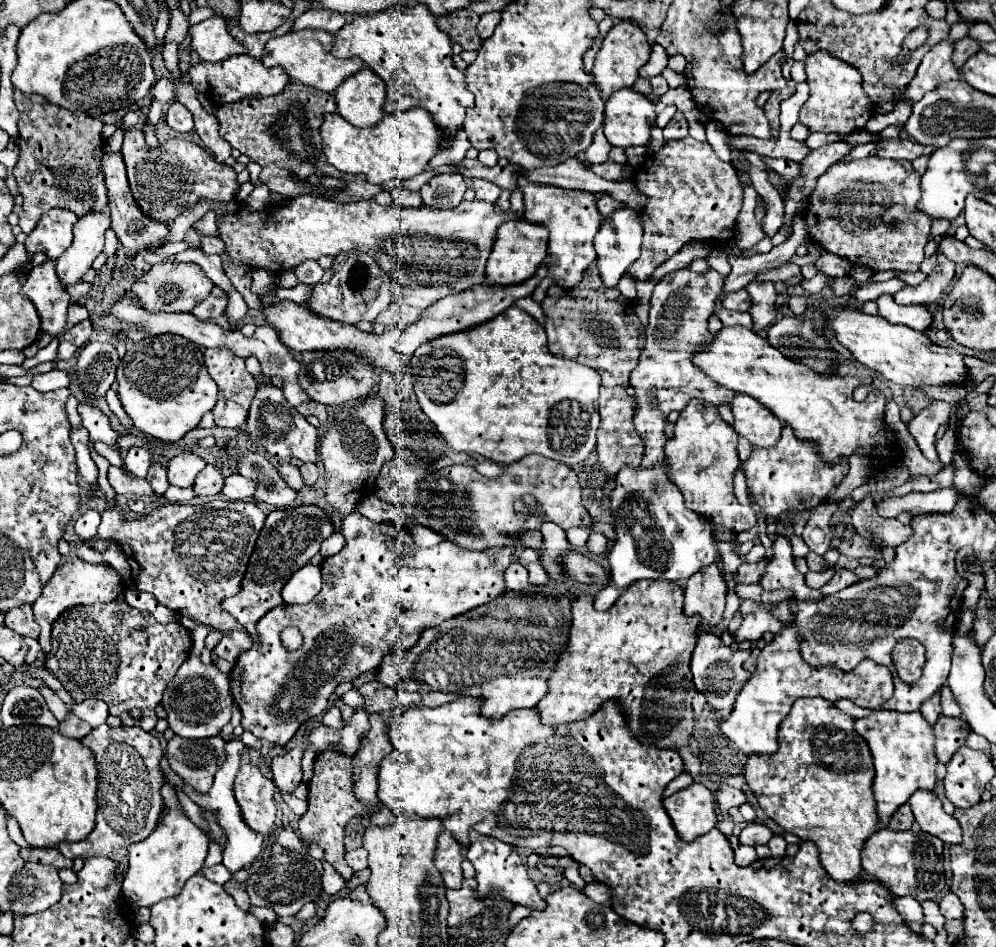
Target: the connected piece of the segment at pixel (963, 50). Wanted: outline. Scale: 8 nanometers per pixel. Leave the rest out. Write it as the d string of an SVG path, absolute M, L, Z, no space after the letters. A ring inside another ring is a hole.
M964 37L964 39L956 41L956 45L954 45L954 55L952 55L954 67L960 71L962 65L964 65L964 61L970 59L976 51L980 51L980 43L978 43L978 41L974 41L974 39L970 39L970 37Z

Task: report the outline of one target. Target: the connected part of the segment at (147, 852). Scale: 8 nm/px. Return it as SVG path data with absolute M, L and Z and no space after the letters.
M162 787L162 797L164 797L164 805L170 807L162 823L156 825L150 837L128 847L130 859L122 881L122 895L130 905L136 907L152 907L162 899L180 895L184 883L204 867L204 859L208 853L206 833L200 831L192 821L188 821L188 817L184 815L178 803L174 789Z

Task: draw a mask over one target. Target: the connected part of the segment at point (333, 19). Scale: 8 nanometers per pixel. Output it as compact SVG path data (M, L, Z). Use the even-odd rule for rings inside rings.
M308 9L296 21L294 29L322 29L328 33L338 33L346 25L346 17L330 9Z

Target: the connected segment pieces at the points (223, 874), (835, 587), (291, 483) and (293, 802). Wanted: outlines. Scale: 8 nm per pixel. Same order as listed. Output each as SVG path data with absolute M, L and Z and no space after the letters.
M224 865L204 867L204 869L202 869L202 873L204 873L204 875L206 875L210 881L214 881L214 883L218 883L218 885L226 883L226 881L228 881L228 877L230 877L230 871L228 871Z
M836 571L836 573L834 573L834 577L832 577L826 585L822 585L822 587L820 587L820 593L822 593L822 595L836 593L836 591L840 591L840 589L848 587L850 583L856 583L856 581L860 581L860 577L856 577L856 575L854 575L854 571Z
M284 463L284 465L280 465L278 467L278 473L280 473L280 477L288 483L288 487L292 487L294 491L300 491L302 489L302 477L300 477L300 471L298 471L298 467L294 467L294 465L290 465L290 463Z
M282 795L282 799L288 803L288 807L294 811L294 815L298 815L298 817L304 815L304 811L306 811L306 801L300 801L300 799L294 797L294 795Z

